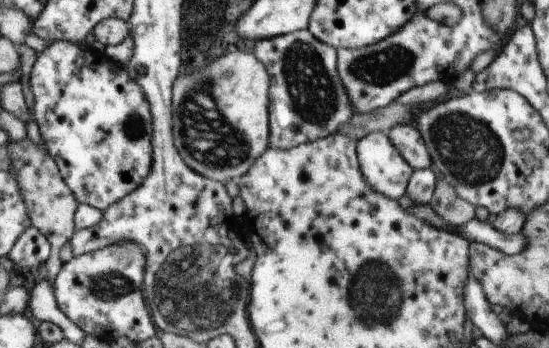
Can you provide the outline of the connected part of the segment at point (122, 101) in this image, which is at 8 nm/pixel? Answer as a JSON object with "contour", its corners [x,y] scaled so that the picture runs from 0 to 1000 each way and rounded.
{"contour":[[[102,118],[69,161],[55,239],[64,276],[60,322],[84,422],[98,443],[120,523],[133,537],[148,583],[195,606],[262,523],[277,477],[277,333],[270,276],[224,187],[191,144],[131,118]]]}

